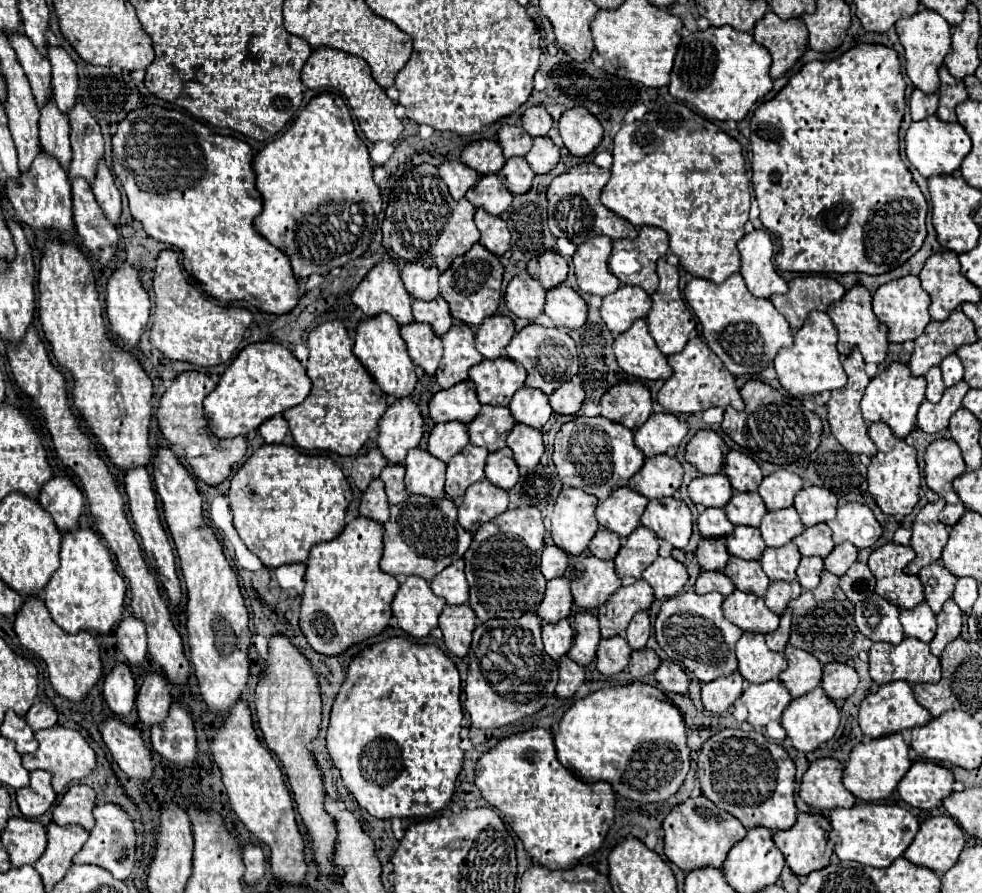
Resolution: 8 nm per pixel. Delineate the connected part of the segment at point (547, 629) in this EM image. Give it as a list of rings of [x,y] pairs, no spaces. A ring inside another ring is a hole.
[[[567,618],[555,624],[543,622],[543,646],[553,660],[559,660],[561,656],[565,656],[571,648],[571,642],[573,642],[573,630]]]

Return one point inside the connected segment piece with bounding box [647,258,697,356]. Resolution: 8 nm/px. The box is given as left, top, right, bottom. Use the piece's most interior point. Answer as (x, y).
(670, 322)

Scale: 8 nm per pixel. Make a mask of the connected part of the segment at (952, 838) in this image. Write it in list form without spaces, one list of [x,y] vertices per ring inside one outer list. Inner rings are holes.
[[[931,816],[921,824],[903,856],[917,866],[945,874],[957,862],[963,848],[965,836],[961,826],[951,816]]]

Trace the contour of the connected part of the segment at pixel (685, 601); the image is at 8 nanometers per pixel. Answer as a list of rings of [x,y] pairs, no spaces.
[[[683,592],[665,600],[655,620],[655,636],[659,646],[671,660],[685,666],[685,670],[689,670],[701,682],[727,676],[737,668],[735,642],[739,640],[743,630],[739,630],[739,626],[723,616],[721,602],[723,596],[719,592],[705,596],[697,592]]]

